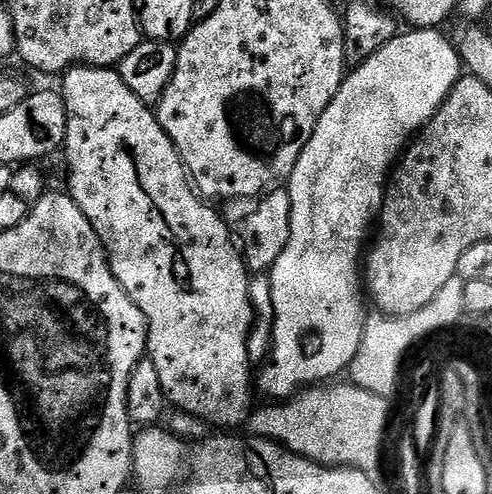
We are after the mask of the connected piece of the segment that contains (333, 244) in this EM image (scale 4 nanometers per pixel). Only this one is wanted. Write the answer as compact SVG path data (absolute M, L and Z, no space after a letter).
M408 29L408 32L398 33L382 49L378 49L364 63L355 64L345 74L344 83L338 89L334 101L326 105L326 113L318 121L310 141L306 141L306 149L298 157L294 165L294 173L286 181L286 190L290 197L290 237L282 257L278 257L276 264L272 266L270 278L272 282L273 295L273 325L270 364L272 367L265 366L264 372L258 375L258 391L272 401L285 401L293 398L301 389L311 388L313 385L324 385L329 381L335 380L335 375L340 375L349 370L358 353L358 345L362 345L364 336L364 299L362 294L362 252L364 247L364 234L368 231L368 226L373 226L374 220L379 216L380 208L384 206L384 192L388 186L390 172L395 168L399 158L404 154L409 143L413 142L414 136L424 130L432 118L438 113L438 109L446 101L448 94L454 89L454 85L462 77L462 64L460 55L457 53L453 40L448 39L436 29Z

